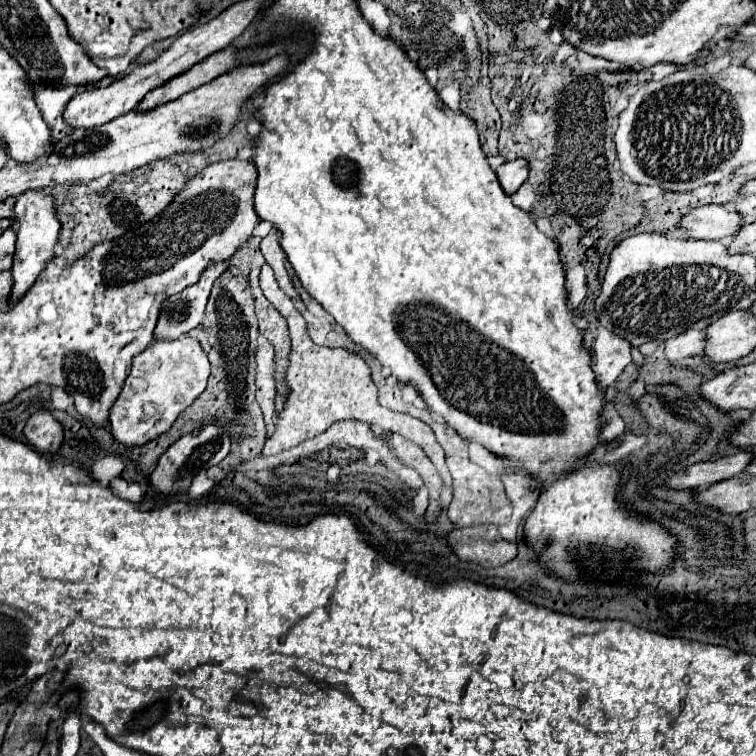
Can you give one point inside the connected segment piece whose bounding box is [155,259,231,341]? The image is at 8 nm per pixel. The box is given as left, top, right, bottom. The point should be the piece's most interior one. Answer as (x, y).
(182, 312)

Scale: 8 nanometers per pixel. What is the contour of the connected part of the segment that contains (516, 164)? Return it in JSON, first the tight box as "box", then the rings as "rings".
{"box":[497,159,529,195],"rings":[[[525,159],[507,161],[497,169],[499,183],[507,195],[513,195],[527,181],[527,175],[529,175],[529,163]]]}

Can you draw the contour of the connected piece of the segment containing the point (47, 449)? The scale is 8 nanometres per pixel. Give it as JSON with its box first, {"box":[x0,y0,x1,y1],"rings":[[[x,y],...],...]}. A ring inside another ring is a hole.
{"box":[23,409,63,455],"rings":[[[39,409],[35,411],[25,429],[23,429],[25,439],[29,441],[31,447],[35,447],[39,453],[45,455],[55,455],[61,449],[63,443],[63,427],[59,421],[55,421],[47,411]]]}

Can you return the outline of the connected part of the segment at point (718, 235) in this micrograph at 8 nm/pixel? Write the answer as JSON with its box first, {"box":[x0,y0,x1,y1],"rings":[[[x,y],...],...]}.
{"box":[679,205,745,239],"rings":[[[705,205],[693,209],[683,217],[679,233],[691,239],[723,239],[735,235],[735,229],[745,225],[743,217],[731,209],[731,205]]]}

